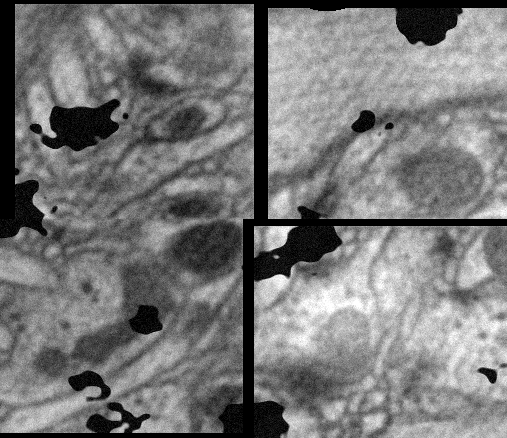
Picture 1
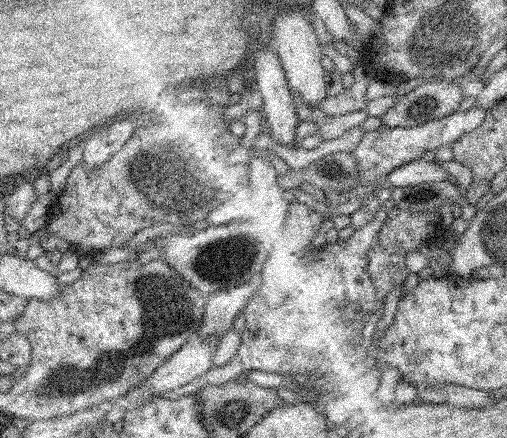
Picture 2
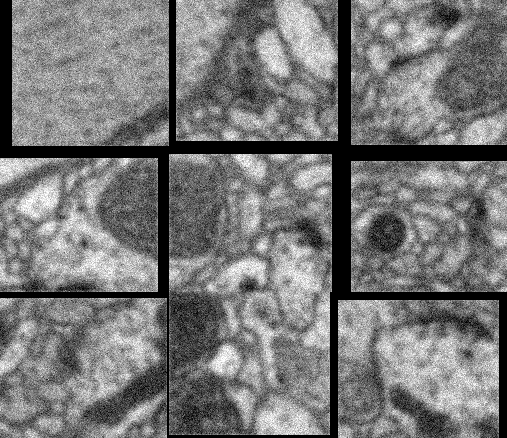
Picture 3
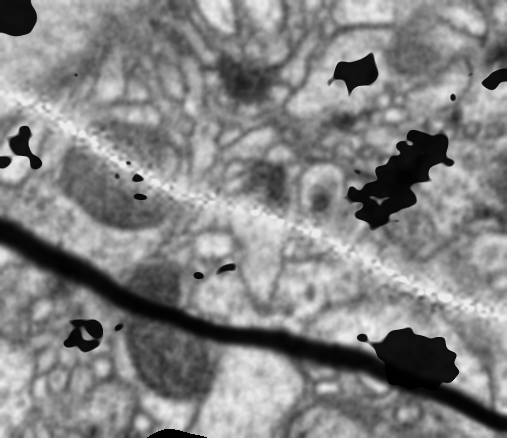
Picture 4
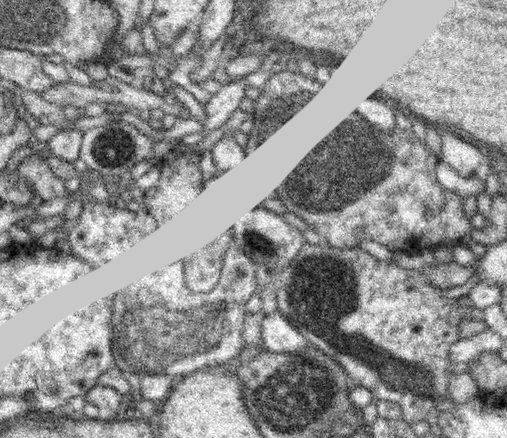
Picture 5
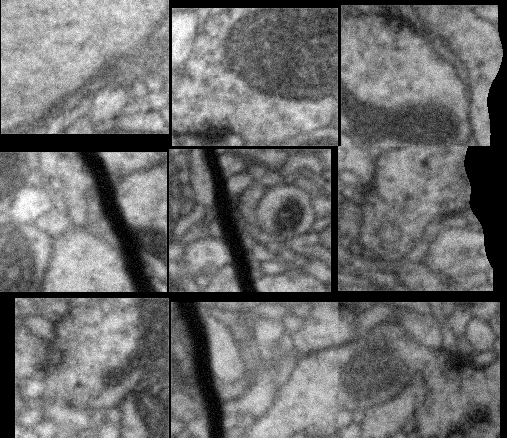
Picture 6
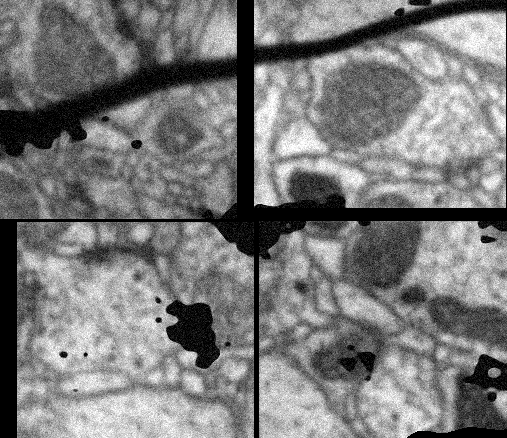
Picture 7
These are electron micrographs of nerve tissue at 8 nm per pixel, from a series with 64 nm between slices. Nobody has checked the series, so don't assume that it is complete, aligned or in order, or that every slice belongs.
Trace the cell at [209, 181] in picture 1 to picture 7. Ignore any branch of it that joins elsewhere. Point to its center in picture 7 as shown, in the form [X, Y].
[110, 137]

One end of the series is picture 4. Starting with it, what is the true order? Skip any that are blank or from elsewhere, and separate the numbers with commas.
4, 6, 3, 5, 7, 2, 1

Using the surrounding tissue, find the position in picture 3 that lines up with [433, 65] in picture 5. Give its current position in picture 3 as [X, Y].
[96, 93]

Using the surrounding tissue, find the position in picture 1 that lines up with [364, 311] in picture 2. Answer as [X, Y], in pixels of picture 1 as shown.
[370, 325]

